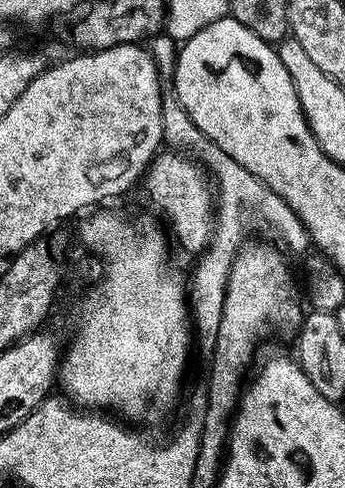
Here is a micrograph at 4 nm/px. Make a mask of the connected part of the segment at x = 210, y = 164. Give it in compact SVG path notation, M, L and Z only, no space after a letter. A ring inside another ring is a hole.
M167 90L163 94L161 106L161 130L163 131L163 144L168 149L178 150L198 162L213 177L213 188L217 193L215 206L215 223L211 225L211 237L198 255L195 264L195 273L189 276L189 316L193 321L193 336L197 341L197 348L210 354L215 350L217 330L221 326L221 310L225 306L225 290L229 282L229 270L233 266L233 258L245 241L253 235L253 230L263 230L265 234L277 235L288 249L295 252L306 253L310 247L310 236L297 214L288 204L269 186L264 184L245 166L233 162L221 146L217 146L185 114L185 106L176 98L174 91ZM271 232L271 233L267 233ZM287 244L288 245L287 245Z

